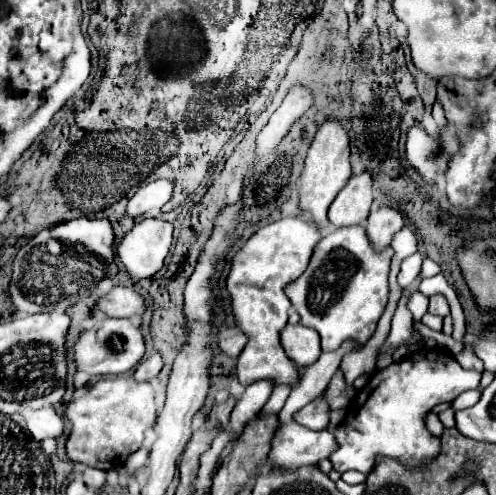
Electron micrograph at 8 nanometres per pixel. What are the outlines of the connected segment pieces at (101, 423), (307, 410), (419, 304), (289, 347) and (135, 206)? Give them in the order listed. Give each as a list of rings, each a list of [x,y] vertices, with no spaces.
[[[106,376],[90,386],[82,398],[66,406],[66,418],[72,424],[66,454],[72,462],[80,462],[98,470],[112,470],[128,458],[128,448],[140,448],[146,430],[154,424],[154,388],[148,382],[136,382],[132,376]]]
[[[316,398],[294,414],[294,422],[302,424],[310,430],[322,430],[328,426],[328,410],[330,410],[328,402],[324,398]]]
[[[418,290],[418,292],[412,292],[408,296],[408,302],[406,302],[408,310],[412,312],[414,316],[414,322],[420,322],[420,318],[426,314],[426,296]]]
[[[288,324],[280,332],[280,342],[284,346],[284,352],[296,366],[310,366],[320,356],[320,336],[316,330],[306,328],[302,324]]]
[[[154,180],[148,186],[142,186],[128,202],[126,214],[130,218],[140,218],[148,210],[162,208],[172,196],[172,182],[170,180]]]

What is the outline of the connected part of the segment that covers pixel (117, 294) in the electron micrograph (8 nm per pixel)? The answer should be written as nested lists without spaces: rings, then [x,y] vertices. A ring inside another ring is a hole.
[[[116,286],[112,292],[98,298],[96,308],[112,318],[140,318],[144,312],[144,300],[136,290]]]

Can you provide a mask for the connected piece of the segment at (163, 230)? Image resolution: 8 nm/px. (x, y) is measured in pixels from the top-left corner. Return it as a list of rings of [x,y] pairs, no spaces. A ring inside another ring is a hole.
[[[140,220],[116,246],[116,256],[132,280],[154,276],[172,244],[172,224],[164,220]]]

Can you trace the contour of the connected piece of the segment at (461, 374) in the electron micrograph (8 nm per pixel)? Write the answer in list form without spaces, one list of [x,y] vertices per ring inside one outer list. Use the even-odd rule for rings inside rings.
[[[440,348],[418,350],[400,362],[376,370],[350,408],[350,416],[334,430],[338,452],[330,456],[334,470],[358,470],[368,474],[374,468],[378,454],[398,458],[406,464],[430,462],[440,452],[440,440],[434,438],[426,426],[426,414],[440,402],[452,402],[466,390],[480,384],[480,372],[464,370],[450,354]]]

